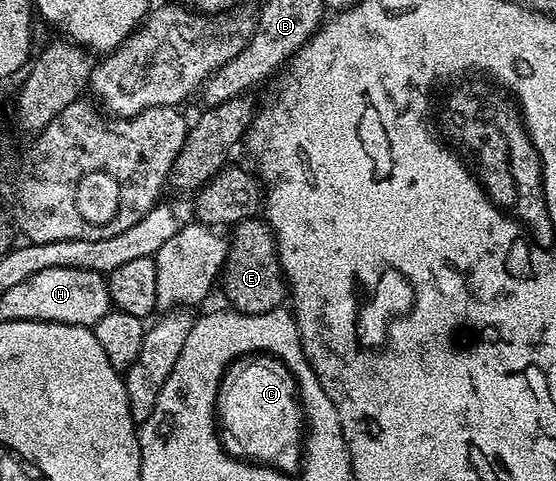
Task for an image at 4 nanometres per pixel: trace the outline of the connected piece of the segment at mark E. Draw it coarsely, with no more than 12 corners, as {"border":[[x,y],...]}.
{"border":[[265,219],[228,236],[226,300],[233,311],[283,307],[288,285]]}

